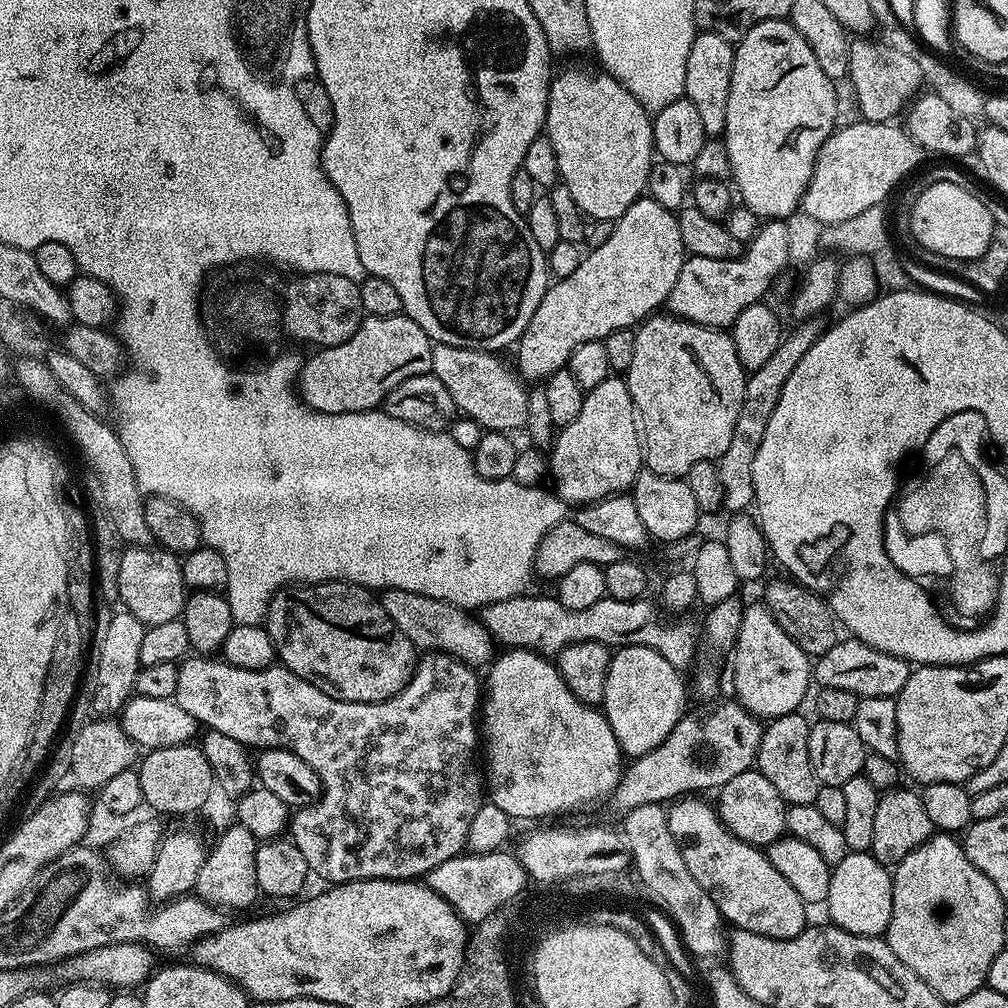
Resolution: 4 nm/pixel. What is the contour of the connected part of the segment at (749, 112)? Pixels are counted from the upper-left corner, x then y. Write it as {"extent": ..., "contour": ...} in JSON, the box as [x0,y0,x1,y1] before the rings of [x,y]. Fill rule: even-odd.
{"extent":[722,19,838,218],"contour":[[[787,19],[758,22],[758,26],[754,26],[738,41],[732,54],[730,98],[726,98],[726,126],[722,139],[726,146],[726,154],[730,154],[730,180],[739,199],[740,196],[744,199],[741,200],[743,207],[754,210],[754,214],[761,218],[787,218],[801,207],[804,191],[812,177],[820,148],[826,142],[826,138],[832,135],[838,124],[836,121],[836,88],[837,85],[830,78],[826,78],[826,74],[818,66],[818,62],[814,58],[814,50],[810,50],[810,46],[806,46],[806,38],[802,38],[802,34],[798,34],[798,30],[794,30],[794,26]]]}

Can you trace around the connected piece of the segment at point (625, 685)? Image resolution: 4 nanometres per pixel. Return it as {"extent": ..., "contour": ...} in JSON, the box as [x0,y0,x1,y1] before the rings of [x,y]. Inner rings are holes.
{"extent":[602,644,686,758],"contour":[[[628,644],[625,648],[613,651],[610,670],[606,674],[606,694],[602,711],[604,717],[610,722],[610,728],[614,730],[614,736],[620,743],[620,751],[625,757],[635,758],[654,750],[654,746],[662,746],[670,730],[674,730],[676,723],[685,716],[684,684],[686,688],[686,680],[680,676],[683,676],[681,669],[670,666],[670,662],[666,662],[666,658],[662,658],[662,654],[658,654],[658,650],[650,646]]]}

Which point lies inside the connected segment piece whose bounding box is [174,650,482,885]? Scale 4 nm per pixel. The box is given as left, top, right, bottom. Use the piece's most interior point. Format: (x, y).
(399, 782)

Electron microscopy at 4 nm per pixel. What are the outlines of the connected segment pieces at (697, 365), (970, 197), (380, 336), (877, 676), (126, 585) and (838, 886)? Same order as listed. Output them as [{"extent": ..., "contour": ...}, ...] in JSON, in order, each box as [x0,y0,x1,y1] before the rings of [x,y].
[{"extent":[626,314,746,477],"contour":[[[653,314],[635,329],[634,354],[626,371],[632,407],[644,427],[647,471],[659,476],[687,477],[690,466],[703,460],[719,461],[734,438],[734,421],[742,410],[746,373],[727,331],[682,320],[671,314]]]},{"extent":[909,181,997,260],"contour":[[[938,181],[928,189],[918,194],[909,216],[910,228],[915,243],[921,249],[932,251],[934,254],[945,256],[948,259],[972,260],[978,259],[987,252],[996,233],[997,217],[992,217],[992,212],[968,189],[964,184],[955,185],[950,181]]]},{"extent":[298,316,433,414],"contour":[[[370,316],[346,338],[346,342],[335,344],[329,348],[316,350],[309,360],[303,361],[298,381],[298,395],[305,404],[314,410],[326,414],[342,414],[343,412],[371,412],[383,405],[386,394],[398,386],[398,382],[406,382],[406,378],[427,376],[432,370],[433,340],[409,316]]]},{"extent":[814,638,910,698],"contour":[[[855,638],[837,639],[826,654],[815,657],[814,680],[822,686],[835,686],[838,690],[850,690],[857,698],[869,696],[870,698],[882,698],[890,696],[895,698],[906,686],[910,665],[908,661],[878,650],[866,642]]]},{"extent":[116,546,186,626],"contour":[[[128,546],[120,556],[120,565],[116,568],[116,588],[120,591],[123,607],[145,626],[162,626],[162,622],[181,619],[186,599],[184,575],[180,569],[182,560],[177,553],[169,552],[159,546]]]},{"extent":[827,851,892,937],"contour":[[[849,851],[848,856],[832,868],[827,908],[827,919],[837,928],[859,936],[883,937],[892,913],[892,872],[875,860],[871,851]]]}]

